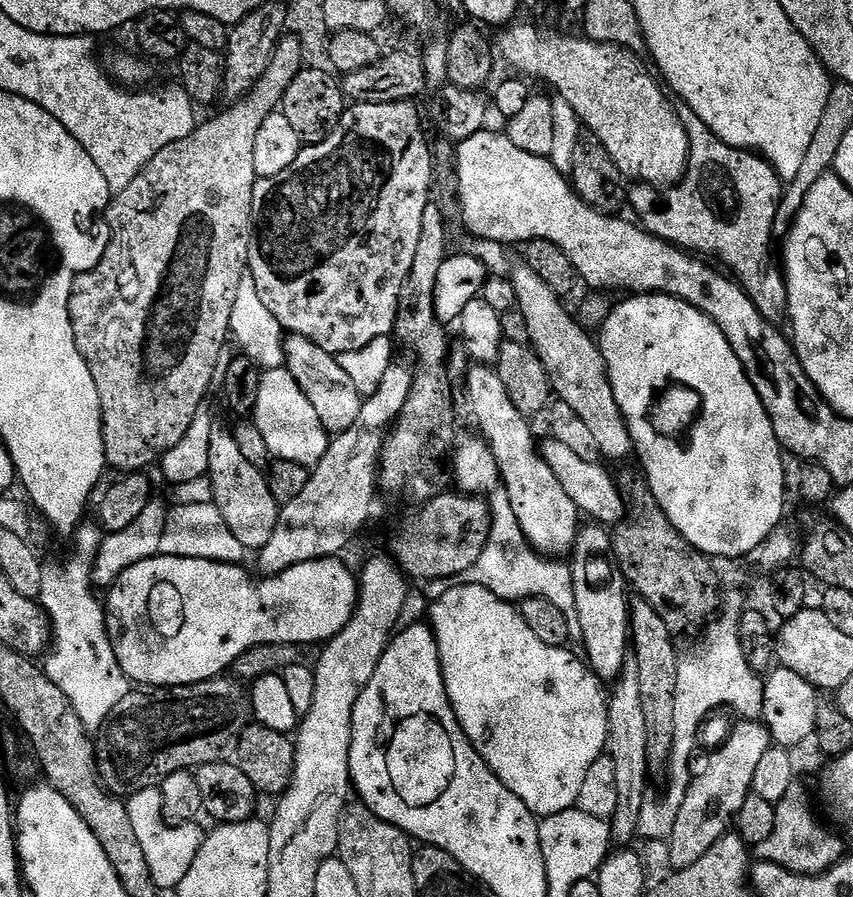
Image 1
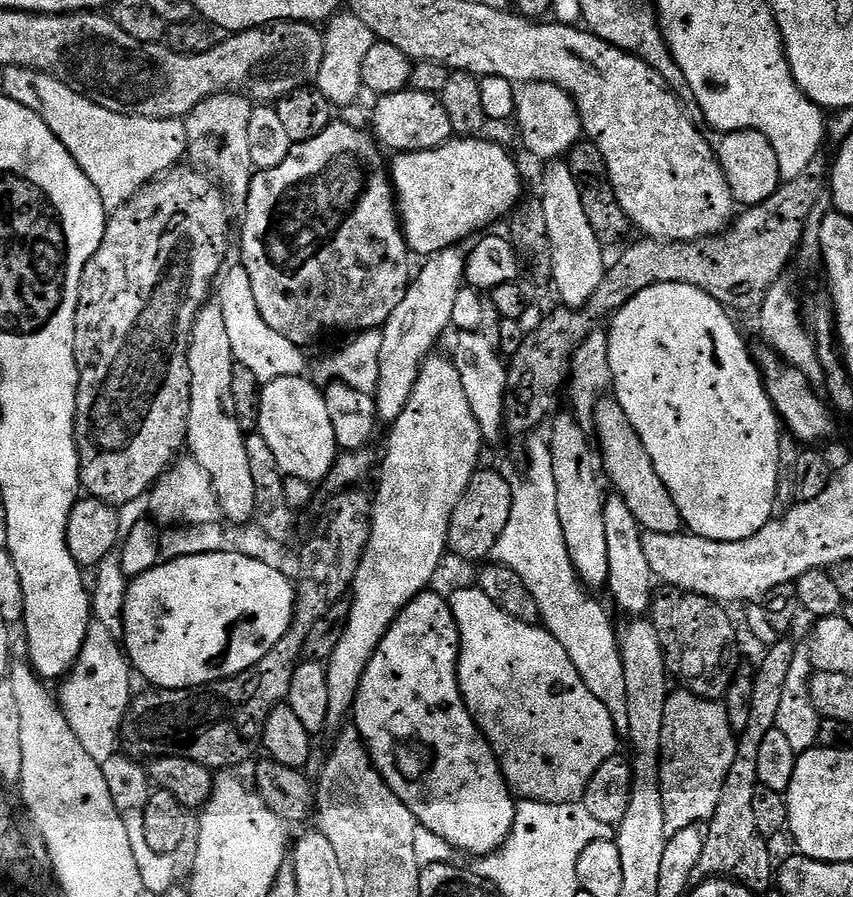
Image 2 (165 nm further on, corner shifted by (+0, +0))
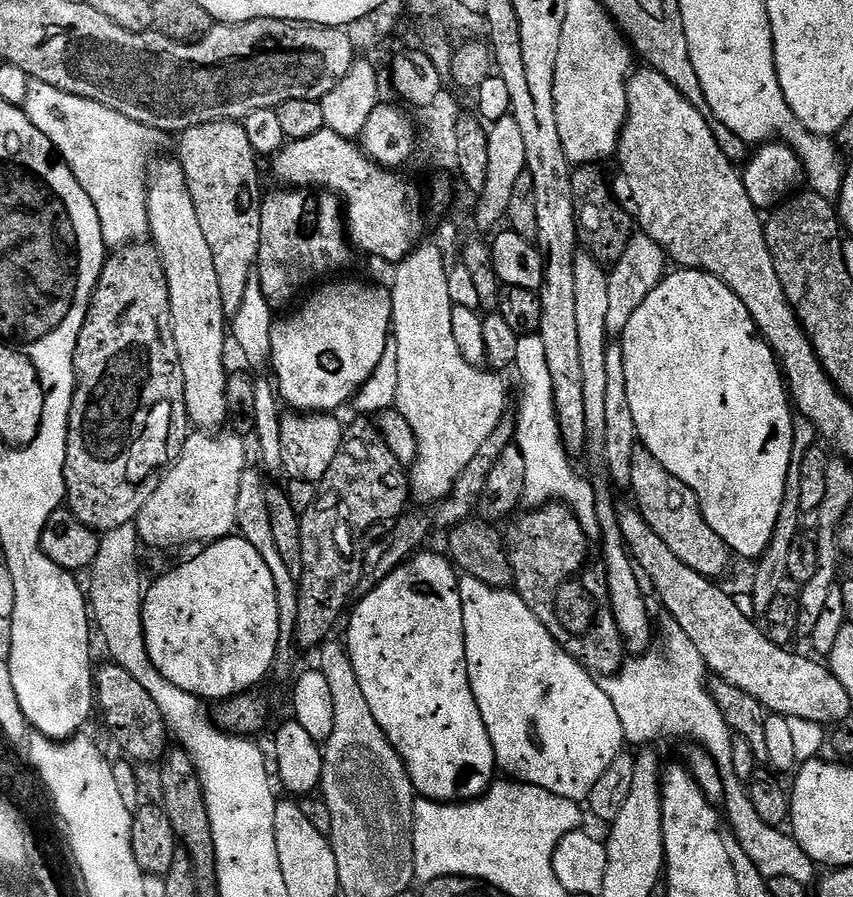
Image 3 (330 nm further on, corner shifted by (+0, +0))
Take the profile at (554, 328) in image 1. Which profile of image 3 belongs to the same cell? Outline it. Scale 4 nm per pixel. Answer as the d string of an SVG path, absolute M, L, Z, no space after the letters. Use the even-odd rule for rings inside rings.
M642 446L634 450L634 467L630 473L630 482L632 483L631 495L636 495L634 501L635 507L646 518L650 530L674 550L674 558L686 562L690 570L709 578L720 578L720 575L731 566L734 561L733 553L729 552L726 542L710 530L706 518L700 509L700 503L694 493L689 490L682 481L674 478L650 450Z

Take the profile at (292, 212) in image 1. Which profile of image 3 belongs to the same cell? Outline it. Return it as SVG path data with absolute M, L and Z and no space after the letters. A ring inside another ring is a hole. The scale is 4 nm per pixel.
M284 186L281 192L272 192L263 197L260 206L262 218L262 234L258 246L258 258L254 272L261 280L262 294L272 306L288 304L300 288L307 286L311 280L319 281L321 278L332 278L335 272L340 272L352 260L354 249L346 235L346 217L340 203L340 197L331 194L320 194L315 200L313 193L308 190L293 190Z

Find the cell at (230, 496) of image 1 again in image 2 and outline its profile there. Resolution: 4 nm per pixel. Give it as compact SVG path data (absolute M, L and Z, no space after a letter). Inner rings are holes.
M219 303L205 304L203 311L195 322L192 331L192 345L188 351L190 362L190 422L188 423L187 451L191 459L196 460L210 474L214 482L214 490L218 494L220 508L225 517L233 525L247 524L256 515L255 482L253 467L247 454L246 433L236 417L234 410L234 366L237 363L232 356L229 331L226 330L226 320Z

